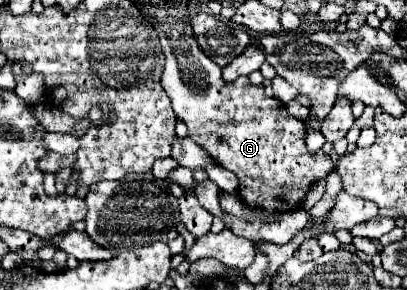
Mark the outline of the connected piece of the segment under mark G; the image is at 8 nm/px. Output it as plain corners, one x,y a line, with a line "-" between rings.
145,16
145,20
153,20
153,24
161,22
161,28
157,28
157,32
166,60
161,83
171,100
173,110
177,110
177,118
187,124
189,138
195,140
201,148
205,148
209,156
217,160
217,164
237,174
239,196
249,208
263,208
269,212
295,210
299,202
303,202
303,196
309,186
331,170
331,158
327,154
307,152
305,124
293,118
283,102
265,96
263,86
251,86
247,82
247,76
241,76
233,82
225,82
221,66
209,60
193,38
189,16

